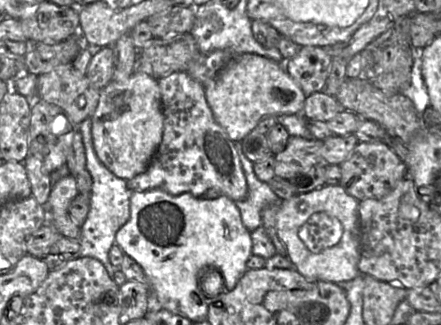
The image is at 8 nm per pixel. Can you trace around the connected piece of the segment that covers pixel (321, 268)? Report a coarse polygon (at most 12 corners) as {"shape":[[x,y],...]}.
{"shape":[[339,184],[281,200],[295,270],[360,273],[358,205]]}

